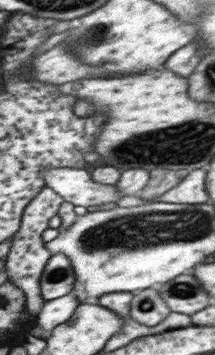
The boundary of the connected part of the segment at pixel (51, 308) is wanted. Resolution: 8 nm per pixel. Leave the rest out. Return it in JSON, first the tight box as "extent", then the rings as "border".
{"extent":[34,292,81,332],"border":[[[76,292],[47,301],[40,315],[35,317],[34,323],[44,330],[51,332],[57,325],[66,323],[76,313],[80,304],[81,301]]]}

